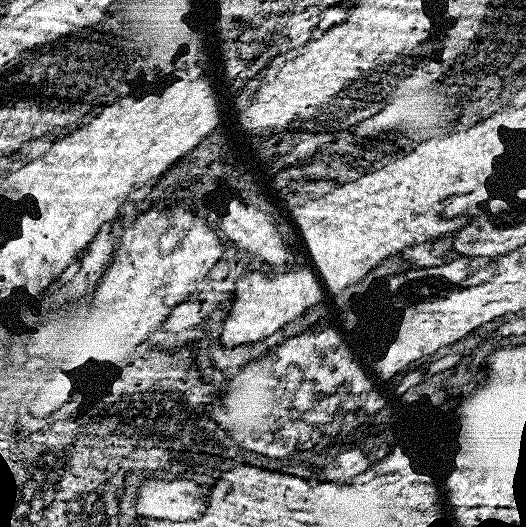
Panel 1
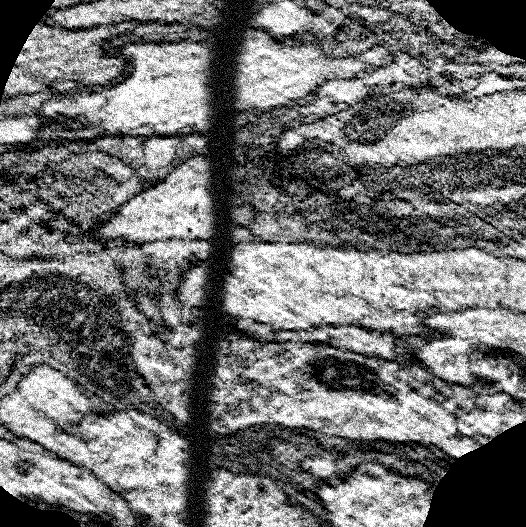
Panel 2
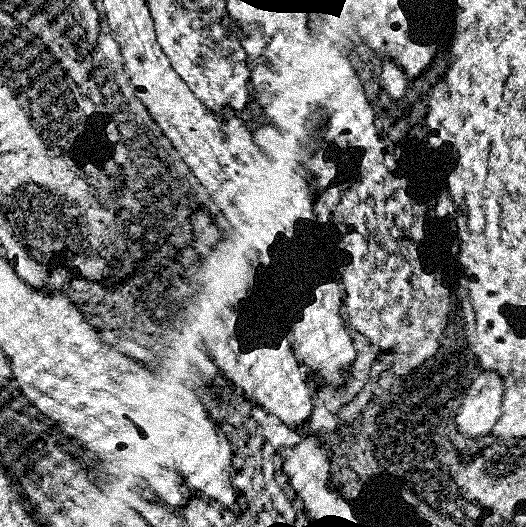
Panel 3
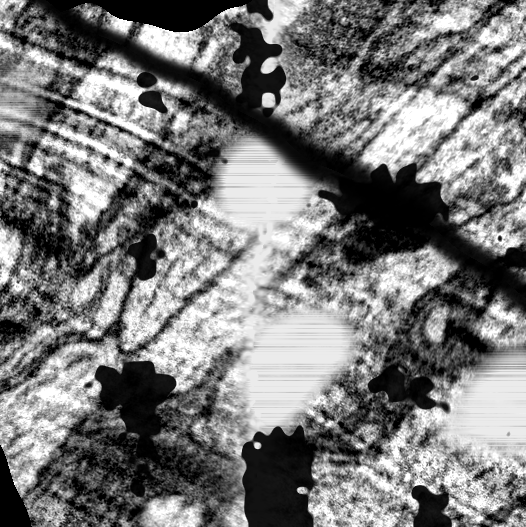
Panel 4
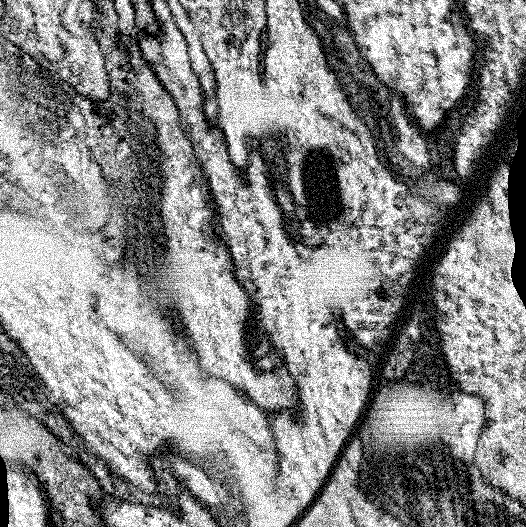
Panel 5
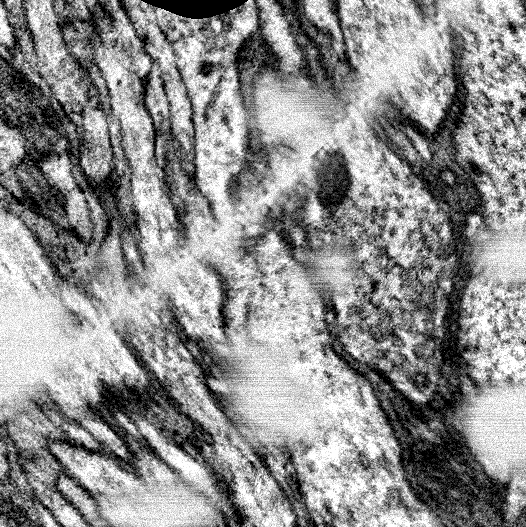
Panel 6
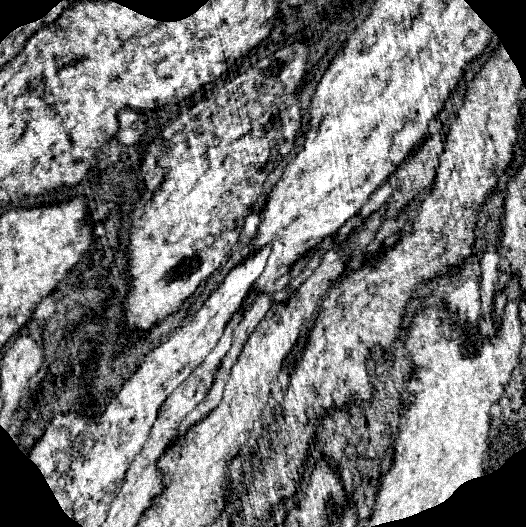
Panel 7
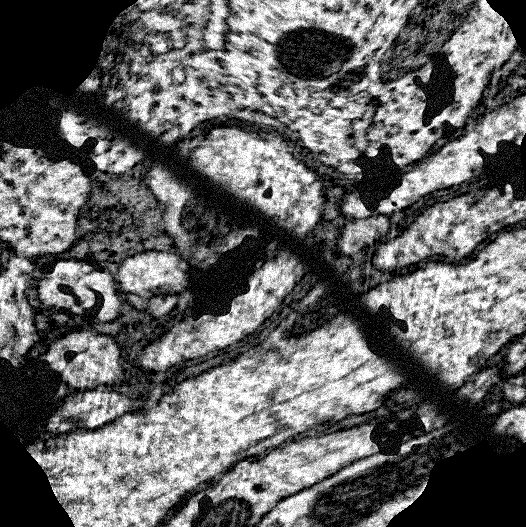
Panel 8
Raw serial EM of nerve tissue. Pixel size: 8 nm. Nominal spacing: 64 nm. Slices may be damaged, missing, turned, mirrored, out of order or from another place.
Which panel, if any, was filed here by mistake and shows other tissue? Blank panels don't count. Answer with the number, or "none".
8

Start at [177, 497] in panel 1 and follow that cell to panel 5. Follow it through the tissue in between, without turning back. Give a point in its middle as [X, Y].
[460, 420]

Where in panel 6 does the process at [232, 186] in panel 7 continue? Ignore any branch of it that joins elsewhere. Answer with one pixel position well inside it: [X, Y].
[393, 274]

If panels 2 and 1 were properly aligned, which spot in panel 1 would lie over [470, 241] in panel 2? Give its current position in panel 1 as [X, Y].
[423, 134]

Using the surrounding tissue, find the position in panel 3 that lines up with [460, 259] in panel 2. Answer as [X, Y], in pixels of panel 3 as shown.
[145, 99]

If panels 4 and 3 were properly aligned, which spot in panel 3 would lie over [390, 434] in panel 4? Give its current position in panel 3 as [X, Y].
[450, 199]

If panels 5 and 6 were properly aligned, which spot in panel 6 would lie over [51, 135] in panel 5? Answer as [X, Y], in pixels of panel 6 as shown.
[51, 153]

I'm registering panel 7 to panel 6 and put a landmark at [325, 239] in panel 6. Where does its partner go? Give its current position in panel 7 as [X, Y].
[225, 237]

